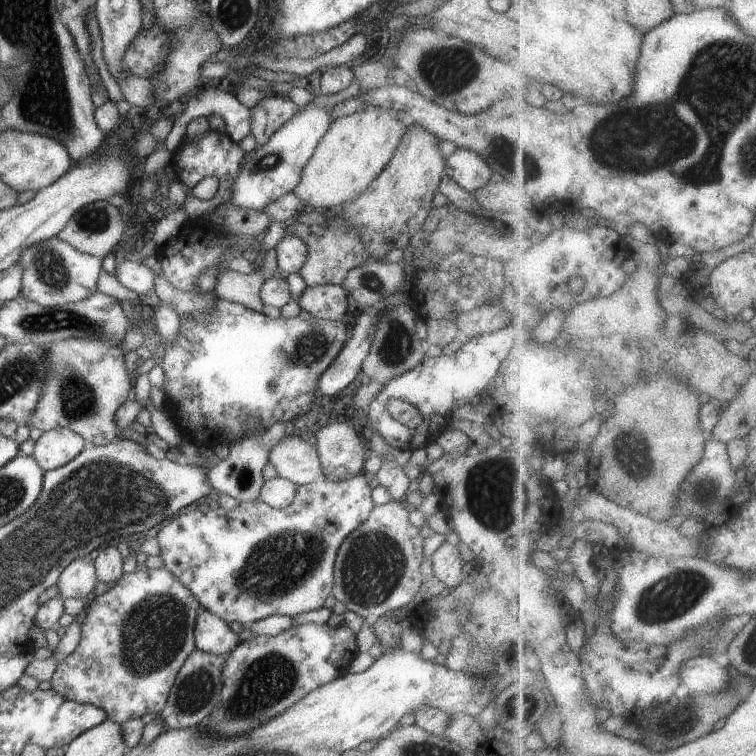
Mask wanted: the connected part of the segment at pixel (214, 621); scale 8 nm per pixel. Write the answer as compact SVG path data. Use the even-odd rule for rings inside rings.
M200 606L194 627L196 649L223 655L231 653L240 643L228 623Z

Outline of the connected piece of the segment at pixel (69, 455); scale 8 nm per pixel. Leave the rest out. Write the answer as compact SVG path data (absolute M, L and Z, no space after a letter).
M56 427L49 431L43 431L35 442L32 456L39 467L48 472L64 466L86 447L85 440L69 428Z

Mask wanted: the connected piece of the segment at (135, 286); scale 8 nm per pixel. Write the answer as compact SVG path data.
M132 257L116 263L113 275L118 282L139 295L151 293L154 288L155 274L145 264Z

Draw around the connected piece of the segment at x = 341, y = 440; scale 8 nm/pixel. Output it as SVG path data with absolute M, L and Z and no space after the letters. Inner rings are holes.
M339 419L322 429L316 429L316 450L323 470L322 478L340 482L364 473L363 464L370 454L368 443L356 432L353 423L342 423Z

